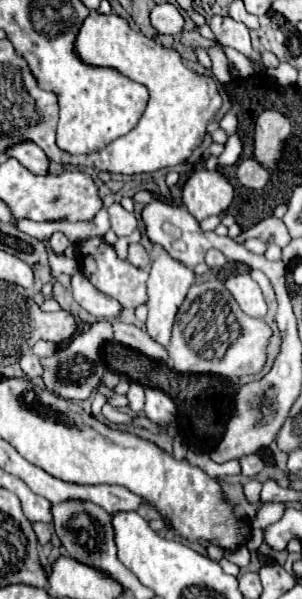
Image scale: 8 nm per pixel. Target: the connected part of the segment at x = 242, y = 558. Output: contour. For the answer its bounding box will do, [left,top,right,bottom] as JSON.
[224,547,250,567]

